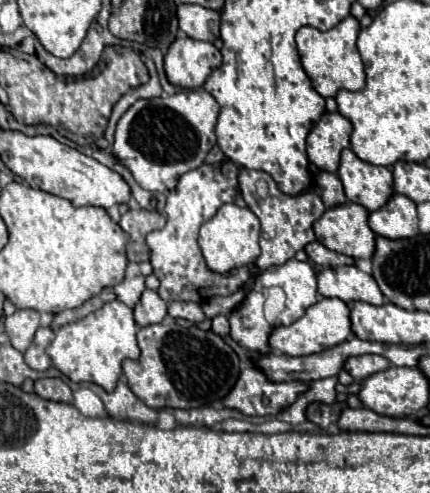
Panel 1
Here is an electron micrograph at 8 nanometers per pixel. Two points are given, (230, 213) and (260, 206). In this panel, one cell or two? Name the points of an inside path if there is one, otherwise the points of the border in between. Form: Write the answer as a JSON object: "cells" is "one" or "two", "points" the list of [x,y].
{"cells":"two","points":[[247,208],[258,217],[261,225],[259,238],[261,253],[258,259],[254,261],[254,264]]}

